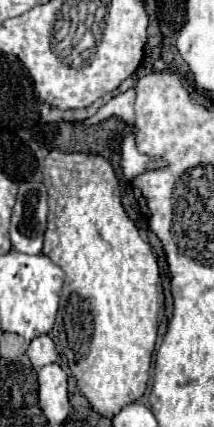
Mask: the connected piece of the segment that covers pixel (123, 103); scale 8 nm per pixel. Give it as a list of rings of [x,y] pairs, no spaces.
[[[129,89],[117,97],[113,97],[109,103],[105,103],[97,113],[81,123],[85,125],[99,124],[108,118],[108,115],[119,115],[119,119],[125,125],[133,127],[135,125],[135,113],[133,113],[133,101],[135,101],[135,91]]]

